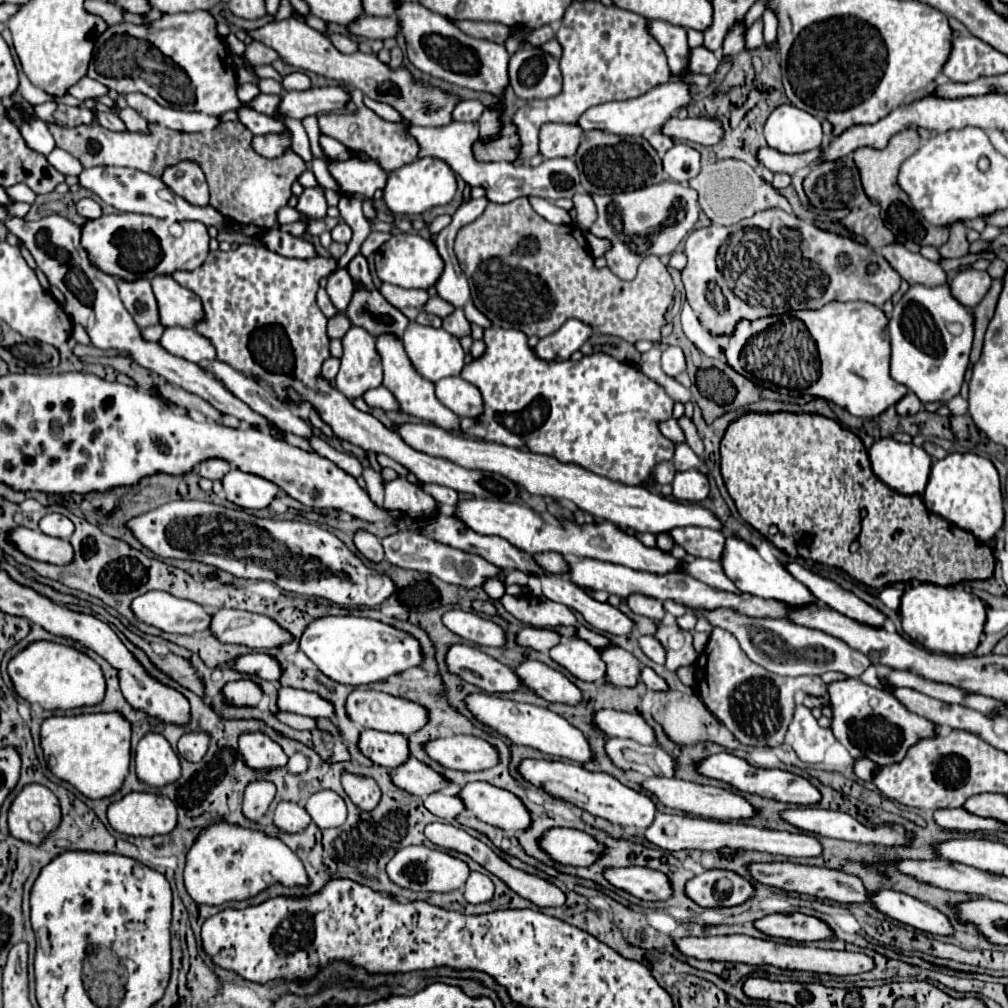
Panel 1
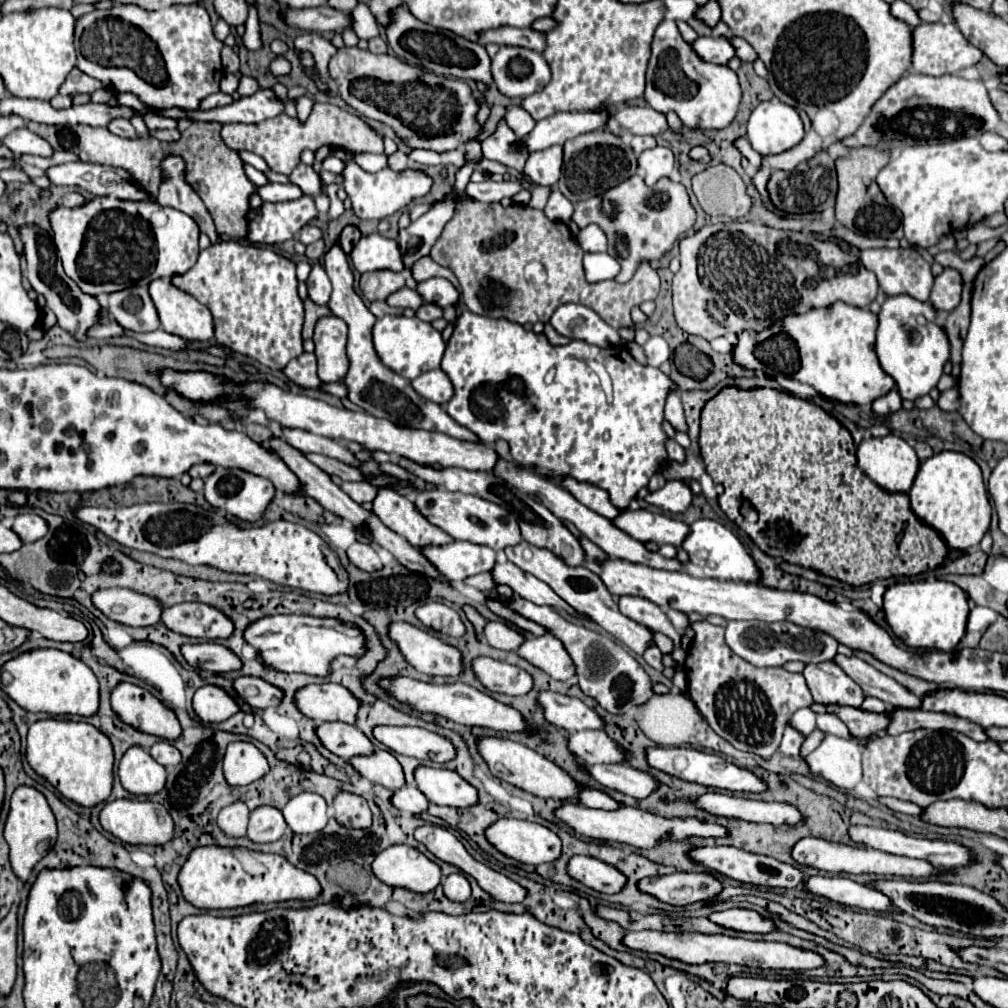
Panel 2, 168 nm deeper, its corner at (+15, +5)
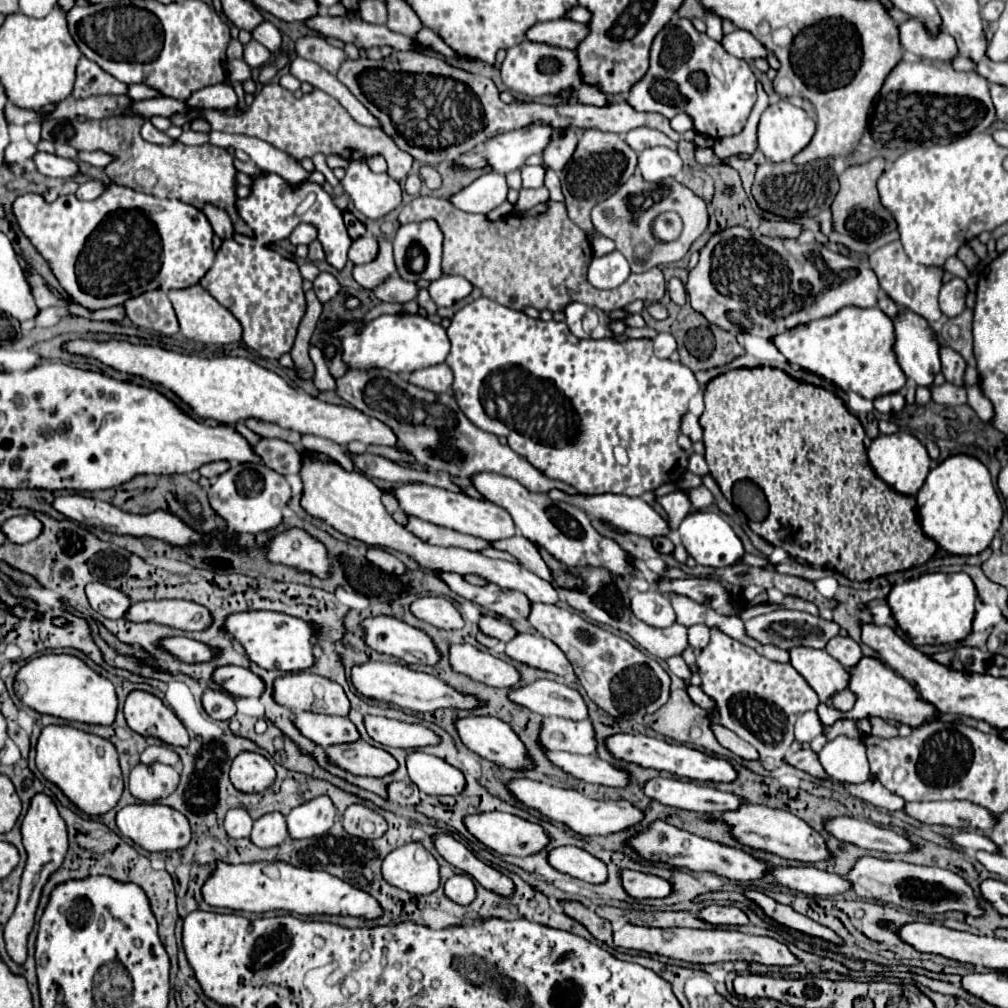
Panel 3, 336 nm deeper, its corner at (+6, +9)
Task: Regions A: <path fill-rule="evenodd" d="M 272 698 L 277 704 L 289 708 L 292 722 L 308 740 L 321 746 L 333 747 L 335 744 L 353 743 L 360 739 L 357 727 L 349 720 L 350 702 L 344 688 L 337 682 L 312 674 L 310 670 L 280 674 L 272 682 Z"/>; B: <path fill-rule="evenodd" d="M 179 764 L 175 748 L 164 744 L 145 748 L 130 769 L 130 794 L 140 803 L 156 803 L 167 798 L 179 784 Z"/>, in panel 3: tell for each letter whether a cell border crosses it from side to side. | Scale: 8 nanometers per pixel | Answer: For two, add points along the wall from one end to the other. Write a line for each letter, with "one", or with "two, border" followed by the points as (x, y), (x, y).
A: two, border (291, 714), (308, 710), (317, 713), (345, 715), (347, 717)
B: two, border (136, 761), (145, 764), (156, 761), (176, 767)

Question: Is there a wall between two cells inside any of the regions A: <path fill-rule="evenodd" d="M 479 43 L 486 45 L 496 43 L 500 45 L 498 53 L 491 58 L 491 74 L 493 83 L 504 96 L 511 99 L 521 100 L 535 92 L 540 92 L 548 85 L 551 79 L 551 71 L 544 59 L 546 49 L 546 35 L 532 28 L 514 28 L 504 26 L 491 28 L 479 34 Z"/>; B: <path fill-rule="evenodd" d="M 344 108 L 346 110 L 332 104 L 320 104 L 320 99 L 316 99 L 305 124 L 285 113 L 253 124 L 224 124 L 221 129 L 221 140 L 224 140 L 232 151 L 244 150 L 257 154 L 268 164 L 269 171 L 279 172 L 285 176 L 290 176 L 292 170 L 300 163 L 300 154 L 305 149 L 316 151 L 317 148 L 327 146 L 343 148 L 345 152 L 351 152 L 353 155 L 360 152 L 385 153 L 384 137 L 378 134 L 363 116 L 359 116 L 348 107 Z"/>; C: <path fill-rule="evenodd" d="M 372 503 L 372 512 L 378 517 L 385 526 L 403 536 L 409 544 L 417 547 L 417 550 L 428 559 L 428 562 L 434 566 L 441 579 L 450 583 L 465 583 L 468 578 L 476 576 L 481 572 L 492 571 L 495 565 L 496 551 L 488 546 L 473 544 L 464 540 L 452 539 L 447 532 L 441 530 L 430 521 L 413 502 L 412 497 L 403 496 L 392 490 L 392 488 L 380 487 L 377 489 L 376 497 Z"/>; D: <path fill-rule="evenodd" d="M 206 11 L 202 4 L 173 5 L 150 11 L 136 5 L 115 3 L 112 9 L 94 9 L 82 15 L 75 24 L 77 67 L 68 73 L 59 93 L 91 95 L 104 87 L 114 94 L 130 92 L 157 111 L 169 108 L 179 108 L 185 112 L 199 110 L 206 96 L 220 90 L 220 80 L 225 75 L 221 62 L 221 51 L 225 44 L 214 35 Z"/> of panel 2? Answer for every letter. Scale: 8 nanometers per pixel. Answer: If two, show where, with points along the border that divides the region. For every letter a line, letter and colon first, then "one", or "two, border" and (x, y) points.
A: two, border (500, 45), (529, 47), (542, 53)
B: one
C: two, border (453, 539), (441, 545), (427, 544), (417, 547)
D: two, border (76, 67), (97, 79), (103, 86)

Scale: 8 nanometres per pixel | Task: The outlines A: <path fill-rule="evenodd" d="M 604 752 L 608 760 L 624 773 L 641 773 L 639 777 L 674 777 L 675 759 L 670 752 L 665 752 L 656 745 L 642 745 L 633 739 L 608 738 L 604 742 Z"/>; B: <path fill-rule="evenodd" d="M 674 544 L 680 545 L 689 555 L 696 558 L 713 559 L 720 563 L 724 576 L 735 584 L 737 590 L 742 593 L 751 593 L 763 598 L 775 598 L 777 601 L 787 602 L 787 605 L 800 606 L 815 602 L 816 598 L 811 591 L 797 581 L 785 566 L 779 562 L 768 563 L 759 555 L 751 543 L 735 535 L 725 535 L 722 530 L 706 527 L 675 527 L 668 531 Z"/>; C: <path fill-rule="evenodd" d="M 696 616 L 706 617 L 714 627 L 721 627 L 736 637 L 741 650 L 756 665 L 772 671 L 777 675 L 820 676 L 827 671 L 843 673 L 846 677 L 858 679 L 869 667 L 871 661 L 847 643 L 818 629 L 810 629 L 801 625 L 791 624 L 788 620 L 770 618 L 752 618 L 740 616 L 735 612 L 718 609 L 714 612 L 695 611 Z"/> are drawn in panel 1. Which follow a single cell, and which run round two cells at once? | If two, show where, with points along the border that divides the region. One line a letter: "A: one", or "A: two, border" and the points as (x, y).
A: one
B: two, border (726, 535), (723, 538), (722, 551), (719, 554), (718, 560)
C: one

